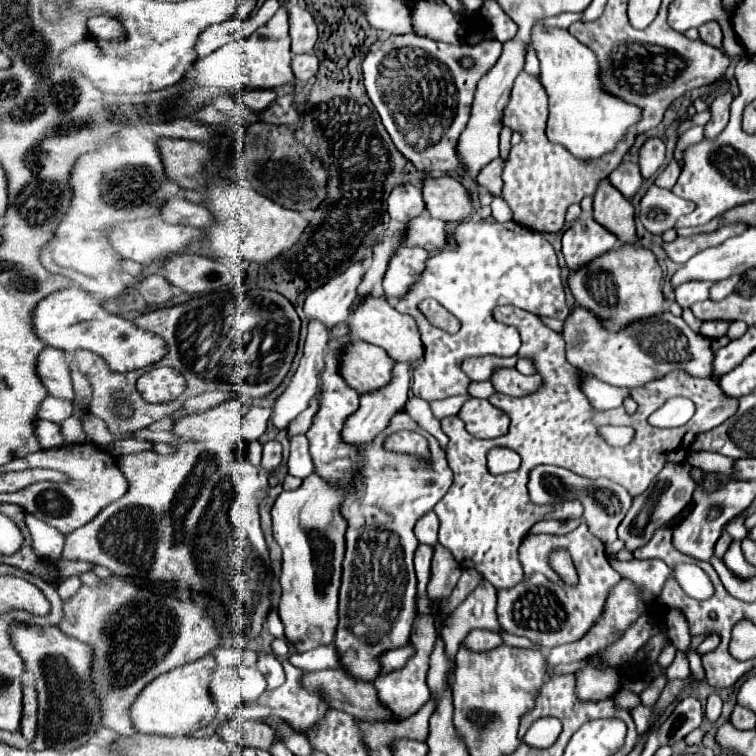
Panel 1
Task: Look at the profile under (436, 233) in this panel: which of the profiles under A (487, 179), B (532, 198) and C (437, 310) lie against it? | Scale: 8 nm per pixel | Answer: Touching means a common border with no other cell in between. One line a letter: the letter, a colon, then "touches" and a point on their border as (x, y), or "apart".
A: apart
B: apart
C: apart

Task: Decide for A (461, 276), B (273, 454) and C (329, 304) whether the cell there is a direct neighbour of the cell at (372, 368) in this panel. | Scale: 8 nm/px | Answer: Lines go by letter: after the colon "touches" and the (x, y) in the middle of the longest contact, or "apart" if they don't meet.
A: apart
B: apart
C: apart

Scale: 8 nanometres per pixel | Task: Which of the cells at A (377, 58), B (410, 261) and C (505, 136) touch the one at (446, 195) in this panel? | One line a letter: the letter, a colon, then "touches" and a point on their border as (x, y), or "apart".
A: touches (435, 175)
B: apart
C: apart

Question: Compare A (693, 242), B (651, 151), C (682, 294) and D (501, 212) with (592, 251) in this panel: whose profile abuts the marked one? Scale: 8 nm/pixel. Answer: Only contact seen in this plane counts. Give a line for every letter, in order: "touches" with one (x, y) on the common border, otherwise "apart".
A: apart
B: apart
C: apart
D: apart

